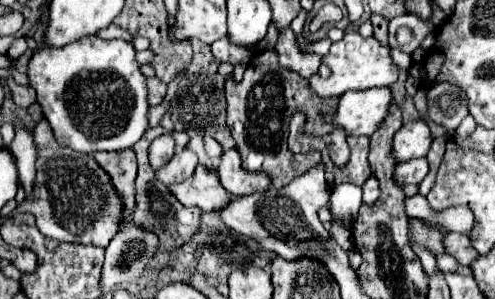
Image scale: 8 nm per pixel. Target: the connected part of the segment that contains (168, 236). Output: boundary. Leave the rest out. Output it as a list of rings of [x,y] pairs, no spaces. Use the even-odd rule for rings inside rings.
[[[152,127],[144,133],[144,137],[132,147],[136,157],[138,157],[138,177],[136,177],[136,207],[134,207],[134,223],[140,225],[140,227],[148,227],[152,229],[158,239],[160,239],[160,251],[172,251],[172,249],[178,249],[180,245],[188,243],[190,237],[196,233],[198,229],[198,221],[200,221],[200,209],[196,207],[184,207],[182,203],[178,203],[178,199],[174,199],[174,195],[168,191],[168,187],[164,183],[160,183],[156,179],[156,173],[154,169],[150,167],[148,163],[148,147],[150,143],[158,137],[158,135],[164,135],[168,133],[164,127]]]

